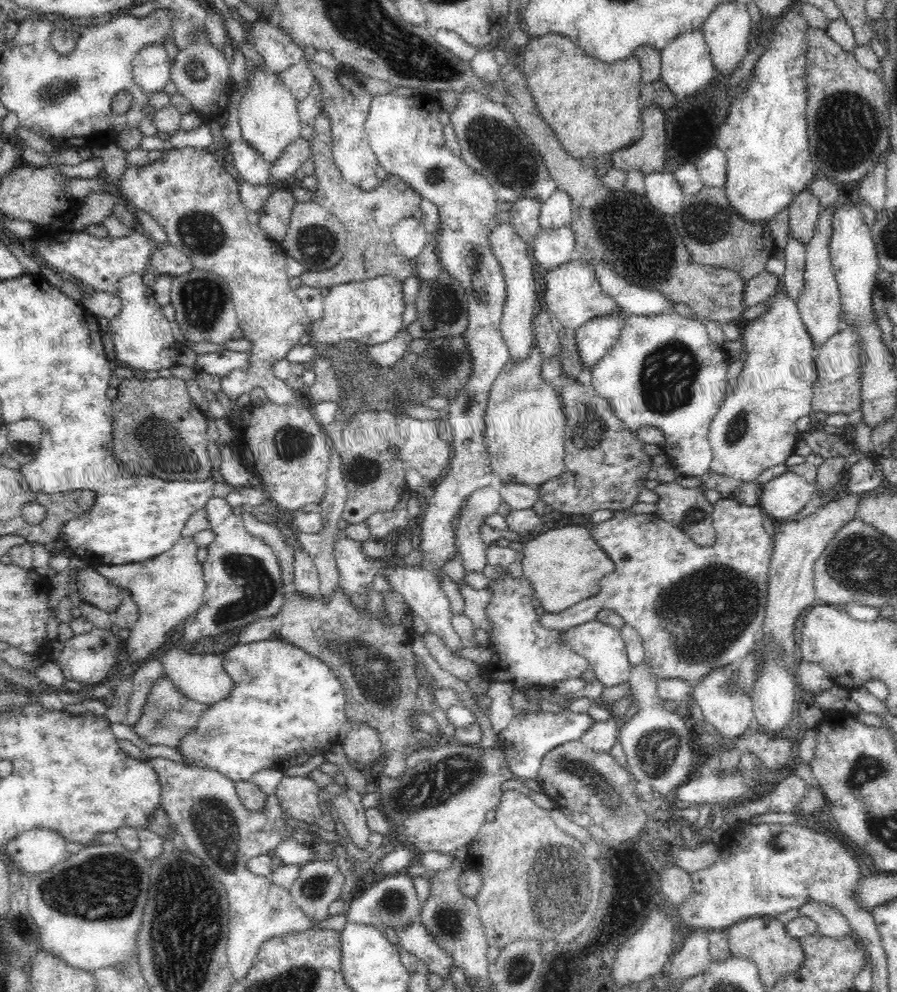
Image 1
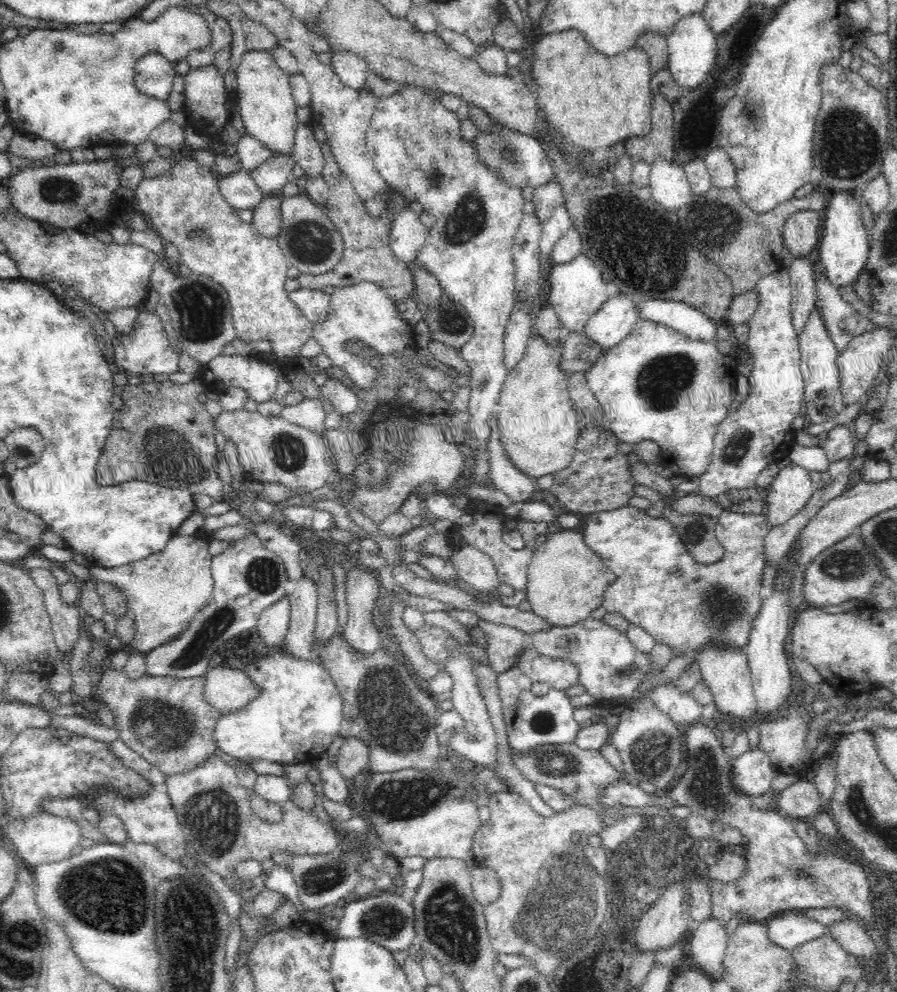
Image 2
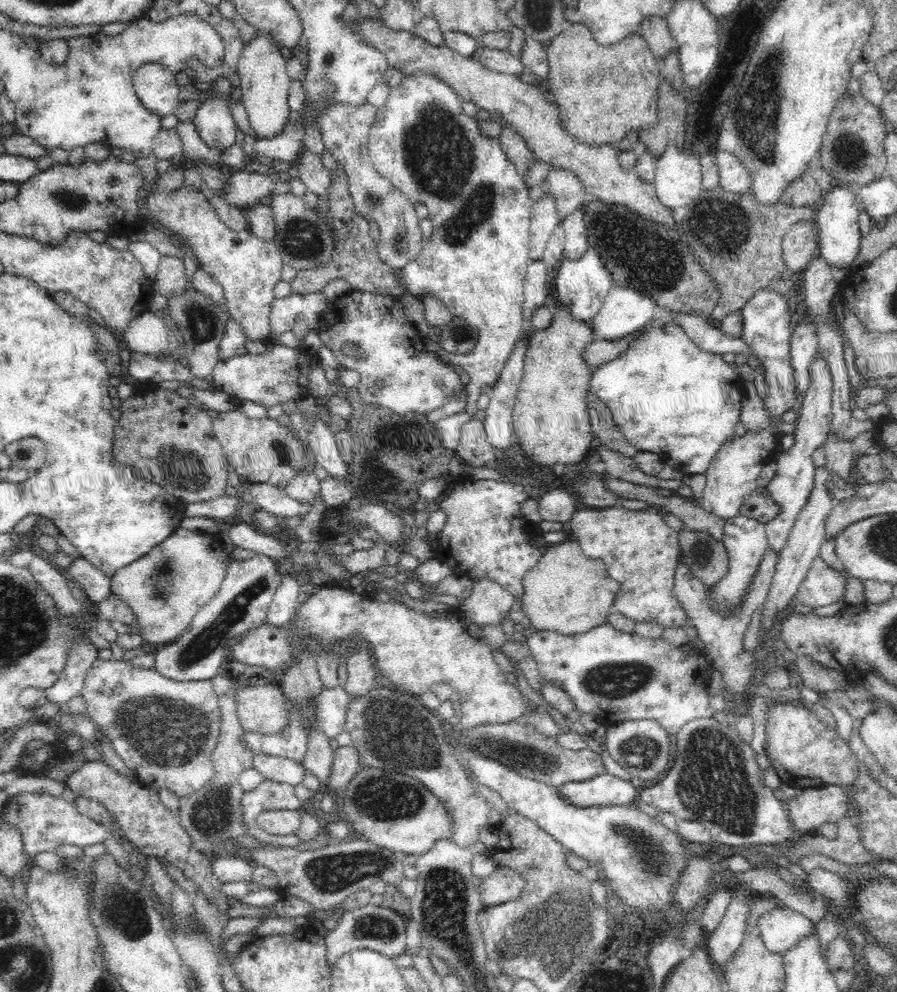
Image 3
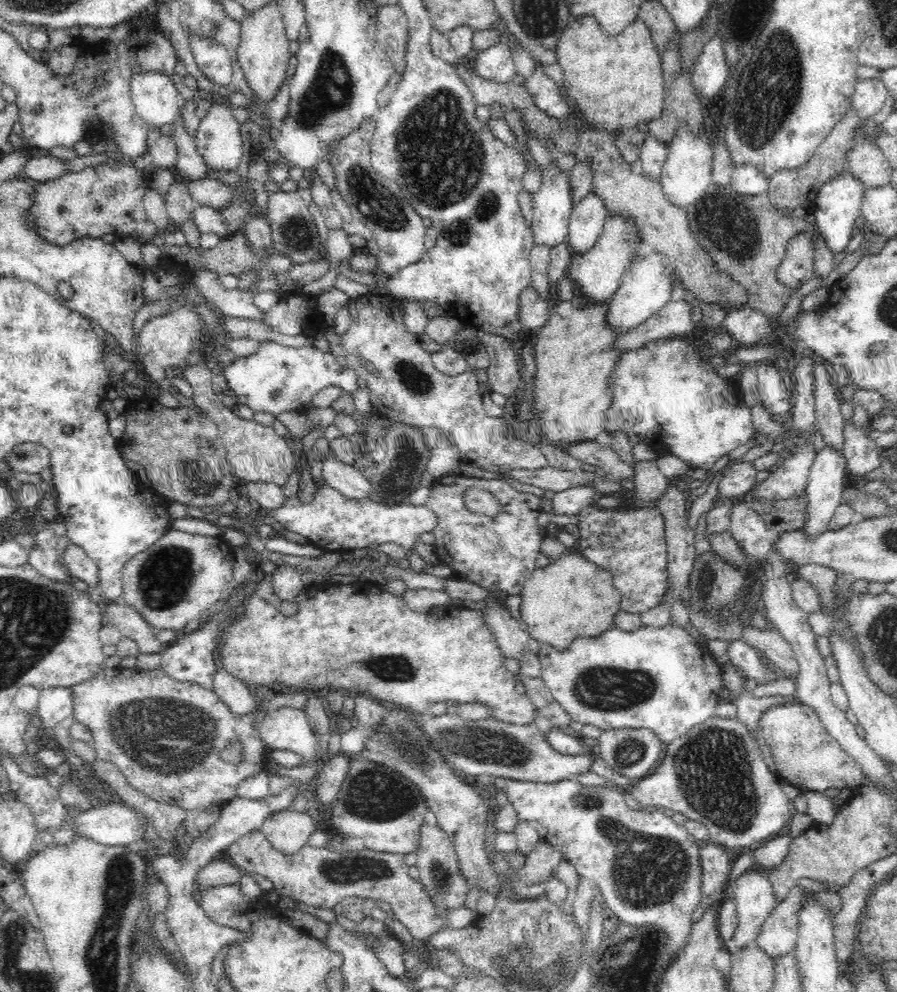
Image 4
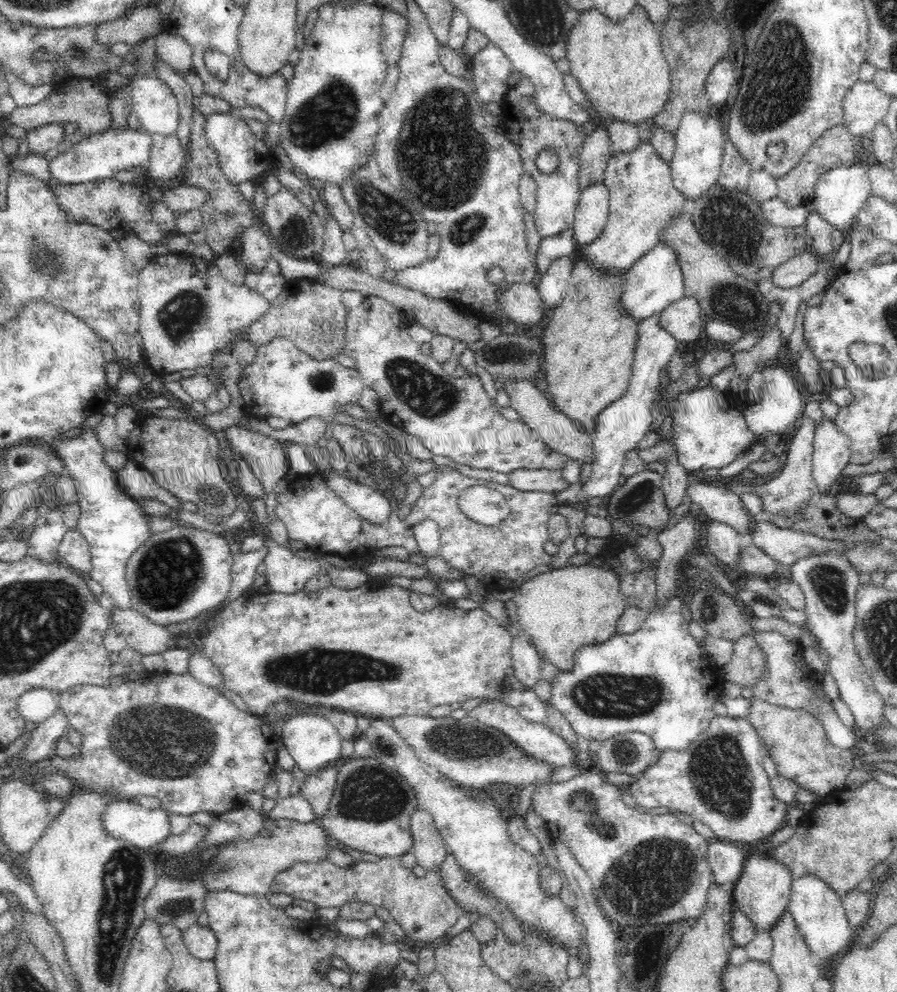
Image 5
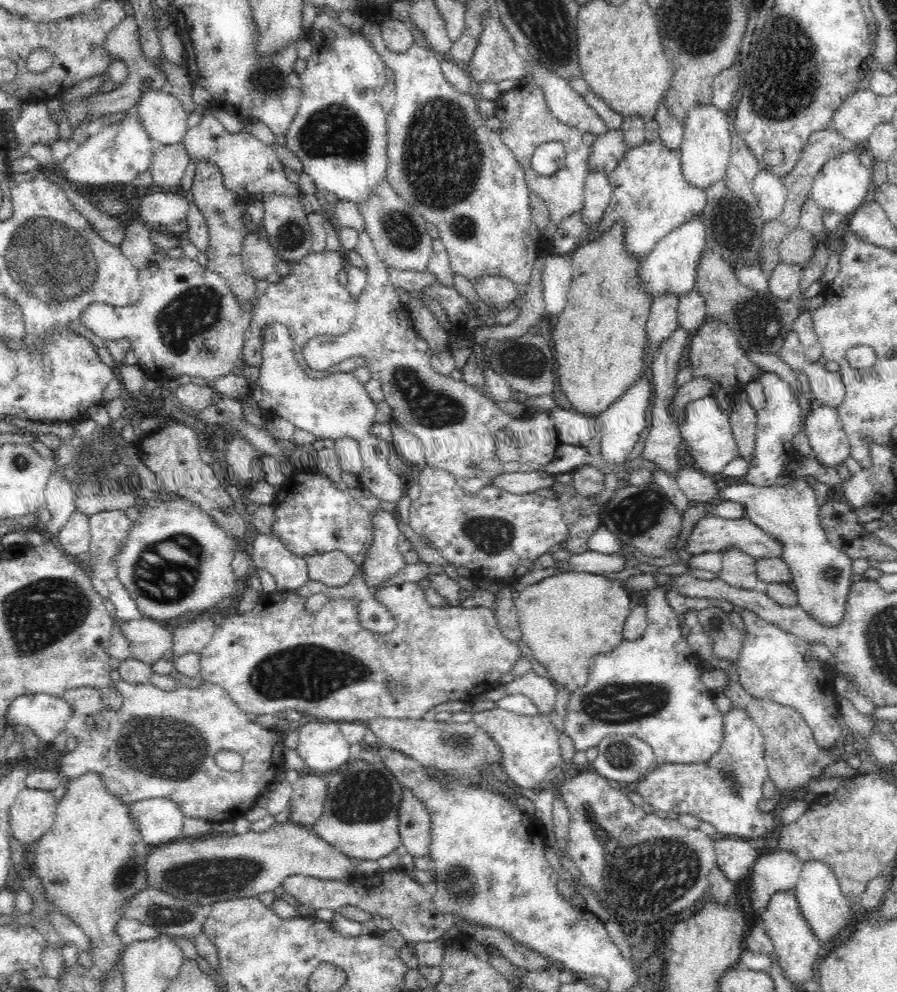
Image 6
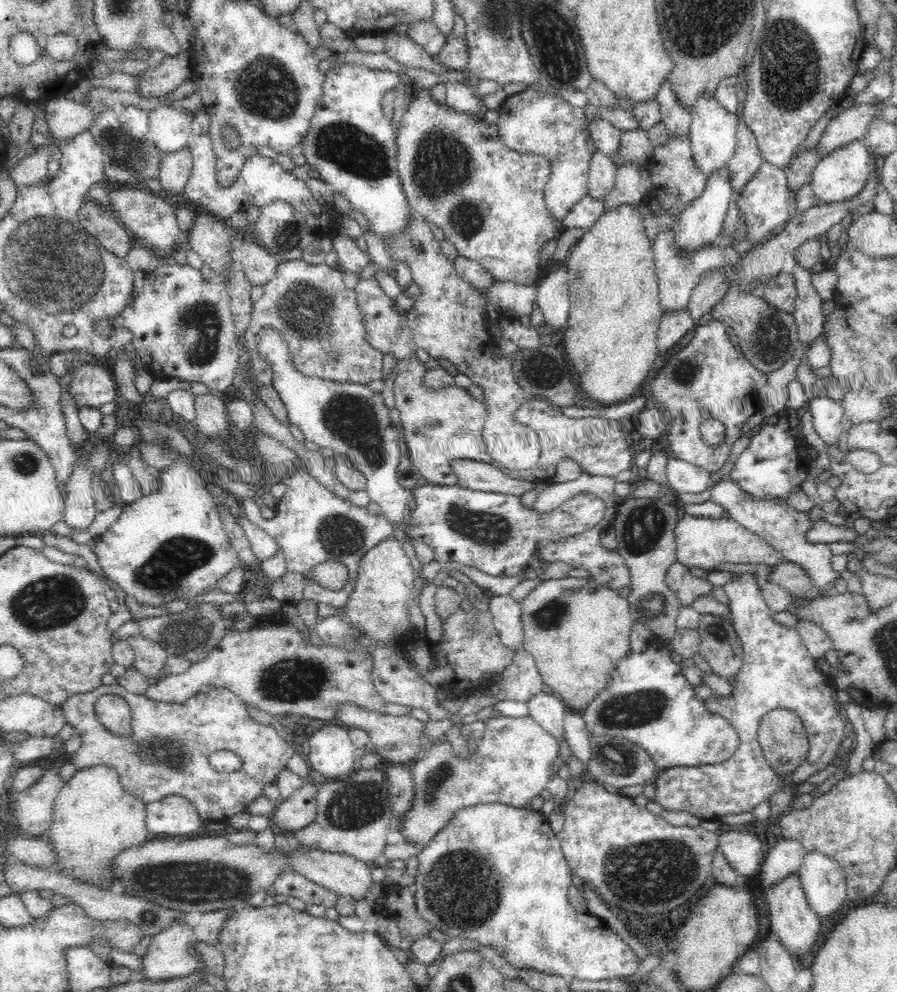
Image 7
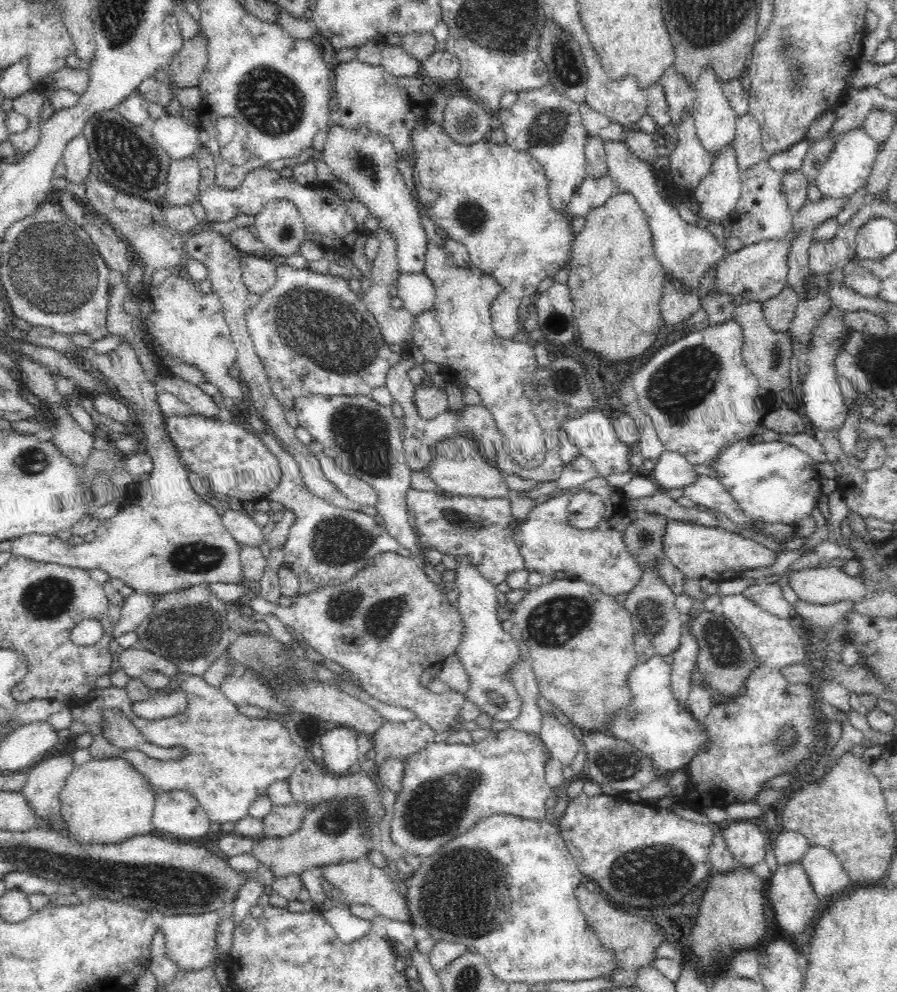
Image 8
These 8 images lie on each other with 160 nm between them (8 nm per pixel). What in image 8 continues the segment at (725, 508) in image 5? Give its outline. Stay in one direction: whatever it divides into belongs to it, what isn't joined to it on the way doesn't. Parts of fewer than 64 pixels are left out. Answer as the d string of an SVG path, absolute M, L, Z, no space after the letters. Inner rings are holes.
M670 451L660 454L651 474L647 476L650 477L652 485L666 490L684 488L695 483L697 479L693 464L684 455Z

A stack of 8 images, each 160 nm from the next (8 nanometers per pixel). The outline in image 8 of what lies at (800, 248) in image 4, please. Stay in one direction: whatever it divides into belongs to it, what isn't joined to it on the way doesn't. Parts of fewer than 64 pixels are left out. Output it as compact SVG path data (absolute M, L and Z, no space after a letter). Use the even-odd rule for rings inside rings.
M788 285L777 296L766 300L763 303L763 314L768 326L776 332L787 332L800 300L797 292Z

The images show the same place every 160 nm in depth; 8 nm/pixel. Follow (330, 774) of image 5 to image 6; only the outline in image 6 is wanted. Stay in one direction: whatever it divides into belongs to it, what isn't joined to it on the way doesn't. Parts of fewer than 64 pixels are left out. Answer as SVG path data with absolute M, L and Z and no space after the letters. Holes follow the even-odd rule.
M307 771L294 782L293 794L289 801L290 822L311 826L321 817L327 798L328 781L328 775Z

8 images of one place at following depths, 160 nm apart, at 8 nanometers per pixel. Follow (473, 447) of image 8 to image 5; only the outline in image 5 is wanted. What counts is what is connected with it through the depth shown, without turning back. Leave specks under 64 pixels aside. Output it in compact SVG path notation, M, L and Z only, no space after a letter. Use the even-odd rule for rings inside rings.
M514 469L508 473L509 485L522 492L556 493L570 484L562 478L561 469Z

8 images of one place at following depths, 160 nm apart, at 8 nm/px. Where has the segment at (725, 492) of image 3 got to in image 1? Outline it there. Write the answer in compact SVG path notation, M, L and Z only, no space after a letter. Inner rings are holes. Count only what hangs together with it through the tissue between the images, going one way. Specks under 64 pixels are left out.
M778 249L770 256L765 266L765 270L779 278L778 284L774 294L770 296L768 310L751 320L742 332L743 349L747 351L748 358L743 362L743 369L737 378L737 387L728 392L726 400L710 422L708 438L713 459L709 471L700 477L701 484L698 487L704 488L710 474L722 474L742 482L757 482L761 472L784 463L789 456L795 454L801 436L801 432L796 427L796 420L801 416L811 416L813 413L812 386L816 380L816 371L812 362L816 353L815 346L802 322L797 304L787 296L786 292L784 293L785 268L786 257L783 250Z

